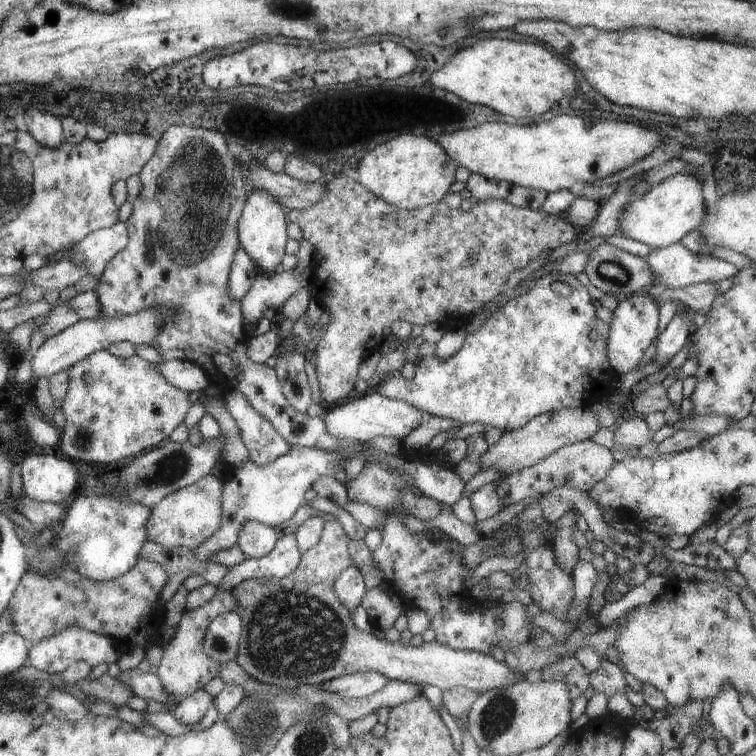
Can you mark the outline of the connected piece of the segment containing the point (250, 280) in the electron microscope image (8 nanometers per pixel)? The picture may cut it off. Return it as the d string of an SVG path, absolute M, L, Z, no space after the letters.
M240 249L235 254L235 260L231 266L230 294L233 299L240 301L247 295L250 287L255 283L259 274L257 264L252 257Z

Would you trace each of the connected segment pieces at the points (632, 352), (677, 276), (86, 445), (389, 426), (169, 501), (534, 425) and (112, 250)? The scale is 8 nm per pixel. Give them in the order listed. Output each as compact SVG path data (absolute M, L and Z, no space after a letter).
M638 292L620 299L619 305L613 311L609 336L610 363L618 374L623 375L636 368L656 336L658 322L658 305L650 293Z
M681 241L675 242L674 245L651 249L646 260L653 276L653 282L656 284L656 290L662 288L679 289L708 281L718 283L724 278L734 277L739 271L734 264L723 259L689 251Z
M100 349L69 368L69 387L59 403L66 418L59 451L72 460L114 466L120 458L160 446L184 422L193 404L188 393L172 386L154 363L138 355L120 358Z
M380 393L366 394L352 402L334 406L323 414L328 432L336 438L353 438L360 443L372 440L376 436L394 436L402 440L408 436L422 422L430 420L430 413L421 411L414 405L396 399L386 398Z
M210 472L199 481L164 497L151 509L151 518L147 522L148 539L166 548L186 547L194 550L222 526L223 481Z
M574 407L560 409L554 413L542 413L518 430L505 431L498 444L488 447L488 450L481 454L481 470L494 467L501 472L502 476L511 475L550 457L563 446L592 438L600 428L602 427L598 417L589 407Z
M116 222L115 225L104 227L87 234L82 241L73 246L73 250L56 257L55 254L48 262L68 260L76 252L86 256L84 264L88 269L88 276L102 276L106 263L122 250L129 241L129 234L125 222Z

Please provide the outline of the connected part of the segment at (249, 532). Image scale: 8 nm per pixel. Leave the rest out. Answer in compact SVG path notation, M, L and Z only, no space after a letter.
M248 521L243 526L238 544L248 557L260 558L268 554L278 540L278 528L258 521Z

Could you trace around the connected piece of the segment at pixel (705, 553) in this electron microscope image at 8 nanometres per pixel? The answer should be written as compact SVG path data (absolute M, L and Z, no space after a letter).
M712 536L704 543L688 543L678 550L665 546L663 551L669 561L706 567L712 571L737 570L735 558L718 545Z

